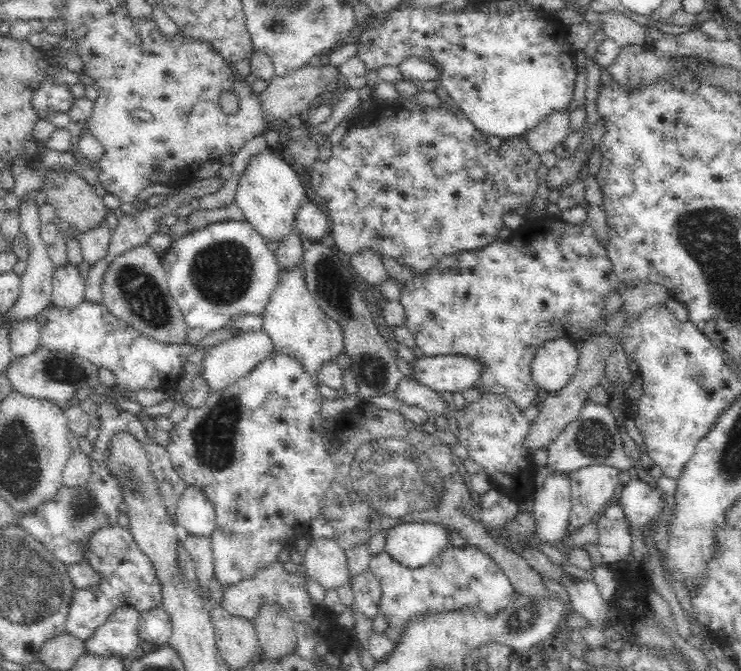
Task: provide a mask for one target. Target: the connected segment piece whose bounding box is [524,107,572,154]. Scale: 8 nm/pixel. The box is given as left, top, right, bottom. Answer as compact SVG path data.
M564 107L562 110L550 111L543 116L542 120L524 137L538 153L542 154L547 150L552 151L554 146L560 144L571 132L570 113Z

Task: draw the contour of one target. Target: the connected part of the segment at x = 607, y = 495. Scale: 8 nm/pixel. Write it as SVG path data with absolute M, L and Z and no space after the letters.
M598 463L592 466L585 466L584 468L575 470L572 474L572 482L571 482L571 498L572 498L572 512L570 512L570 527L569 531L566 534L565 538L562 540L566 540L568 538L568 534L576 531L586 524L590 524L596 520L596 517L599 515L599 512L608 504L616 501L616 495L618 494L618 490L620 487L619 484L619 474L620 469L618 467L610 466L608 463Z

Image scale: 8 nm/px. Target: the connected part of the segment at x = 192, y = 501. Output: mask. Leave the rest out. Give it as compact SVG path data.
M187 486L176 508L177 524L193 536L209 538L216 529L215 510L206 495Z

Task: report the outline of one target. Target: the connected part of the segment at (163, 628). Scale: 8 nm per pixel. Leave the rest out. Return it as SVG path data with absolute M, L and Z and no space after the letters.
M162 604L139 614L138 634L145 642L157 646L166 645L172 636L173 628L172 619Z

